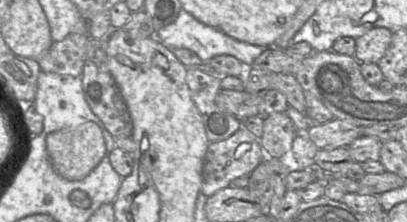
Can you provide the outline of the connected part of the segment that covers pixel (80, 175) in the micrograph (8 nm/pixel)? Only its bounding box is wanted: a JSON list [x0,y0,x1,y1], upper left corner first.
[46,122,106,181]

